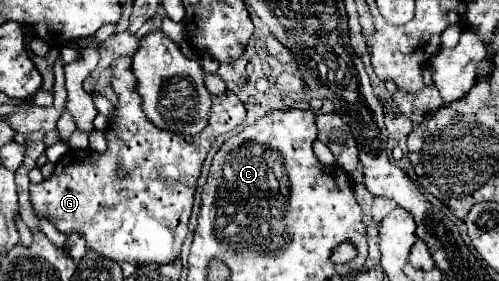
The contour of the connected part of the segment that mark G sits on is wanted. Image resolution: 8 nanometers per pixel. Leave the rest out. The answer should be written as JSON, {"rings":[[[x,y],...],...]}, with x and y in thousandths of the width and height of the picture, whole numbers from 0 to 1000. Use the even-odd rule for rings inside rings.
{"rings":[[[242,203],[226,224],[226,324],[238,345],[238,374],[210,473],[218,530],[210,544],[182,544],[178,530],[130,544],[94,644],[62,658],[62,730],[78,779],[94,779],[126,836],[162,829],[182,893],[230,936],[343,936],[359,915],[375,836],[407,566],[439,480],[483,445],[491,374],[463,324],[447,345],[427,345],[419,445],[387,502],[387,488],[343,480],[295,438],[271,331],[263,203]],[[234,594],[255,609],[251,637],[230,623]]]}

